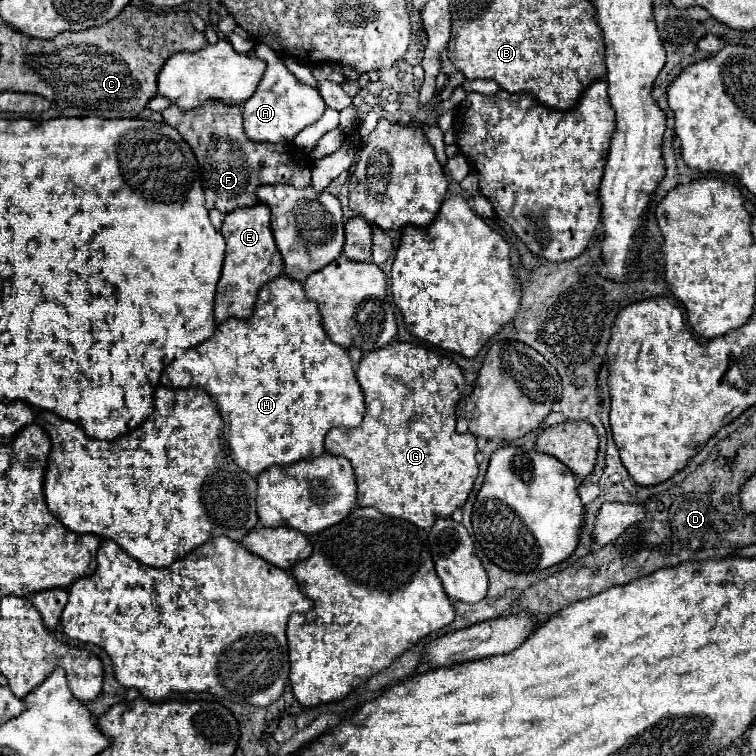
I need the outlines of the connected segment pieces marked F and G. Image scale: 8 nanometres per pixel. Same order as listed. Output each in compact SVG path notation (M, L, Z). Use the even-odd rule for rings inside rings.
M207 102L195 110L181 110L179 106L169 106L161 112L163 120L175 128L183 140L191 146L199 168L201 182L205 190L207 210L215 208L223 216L235 212L237 208L249 208L259 204L255 188L263 184L291 184L295 188L305 188L311 182L313 160L295 144L255 144L247 140L243 132L243 108L225 106L219 102Z
M409 342L387 344L365 354L357 366L357 380L365 394L367 414L353 430L343 426L333 428L325 438L325 448L331 454L345 456L353 464L359 506L375 506L387 516L395 516L429 530L437 518L451 516L467 502L479 474L479 464L475 460L477 438L455 430L455 406L461 396L467 392L471 394L473 388L467 384L461 368L453 360Z

